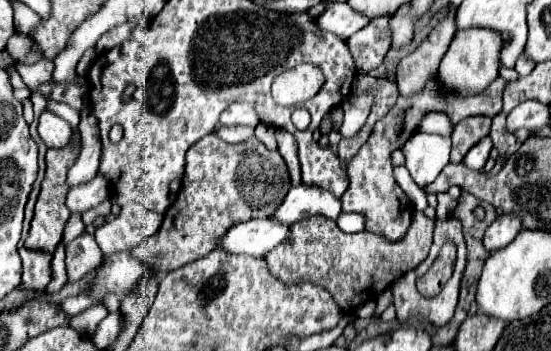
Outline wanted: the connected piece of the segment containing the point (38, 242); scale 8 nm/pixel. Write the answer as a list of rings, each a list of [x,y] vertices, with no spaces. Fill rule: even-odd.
[[[73,146],[47,152],[47,158],[45,158],[47,160],[47,172],[45,172],[45,180],[41,184],[41,192],[39,192],[39,198],[37,198],[37,204],[35,204],[35,216],[33,216],[33,222],[31,222],[29,236],[25,240],[25,248],[55,252],[57,244],[61,242],[63,228],[65,228],[65,222],[69,218],[69,208],[65,206],[65,196],[69,192],[69,186],[67,186],[65,180],[67,180],[69,168],[77,160],[77,154],[79,154],[79,148],[73,148]]]

